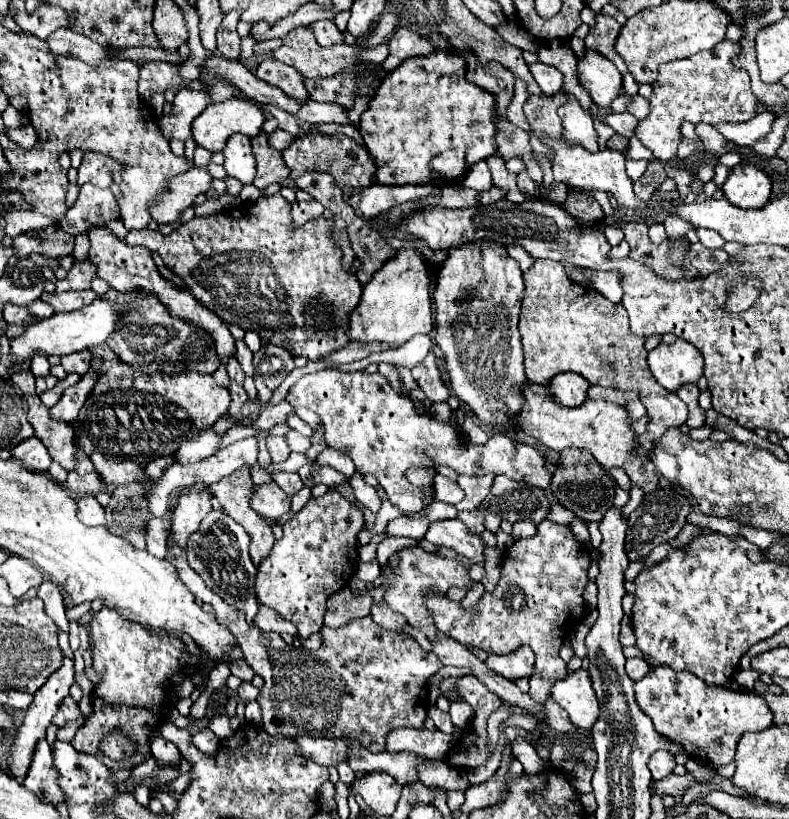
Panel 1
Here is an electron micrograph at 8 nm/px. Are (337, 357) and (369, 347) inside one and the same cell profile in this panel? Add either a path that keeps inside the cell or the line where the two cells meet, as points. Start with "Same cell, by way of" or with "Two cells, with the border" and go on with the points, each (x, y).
Same cell, by way of (353, 353)

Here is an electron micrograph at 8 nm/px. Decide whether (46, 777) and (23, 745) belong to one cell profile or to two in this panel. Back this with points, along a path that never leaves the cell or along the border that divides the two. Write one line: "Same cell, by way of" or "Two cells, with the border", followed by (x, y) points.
Two cells, with the border (23, 783), (28, 768), (30, 767), (37, 743), (45, 739)

